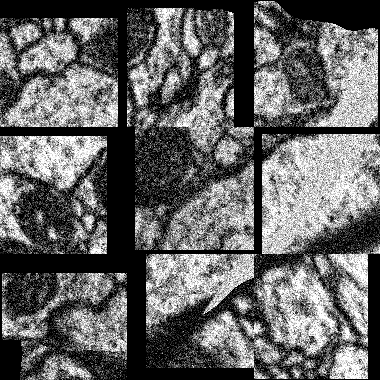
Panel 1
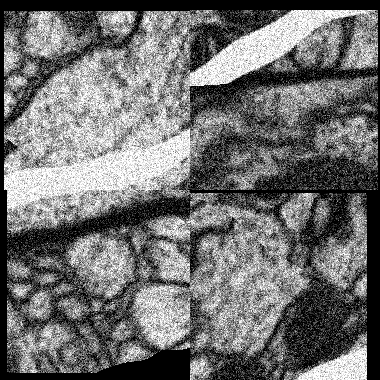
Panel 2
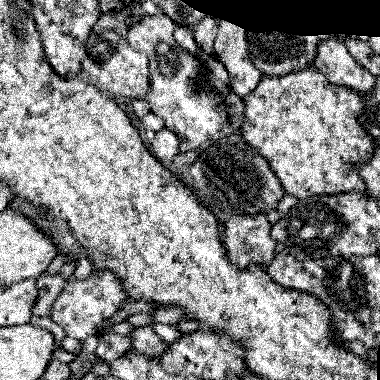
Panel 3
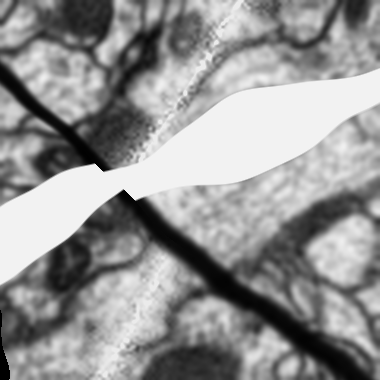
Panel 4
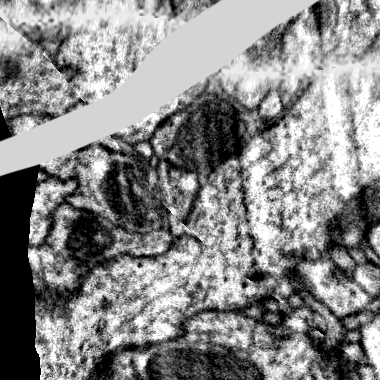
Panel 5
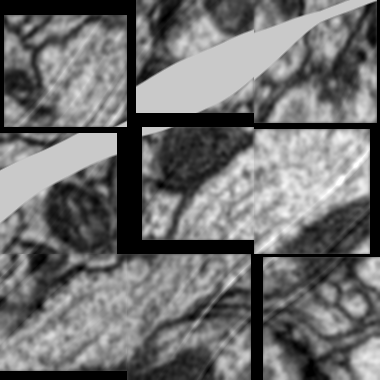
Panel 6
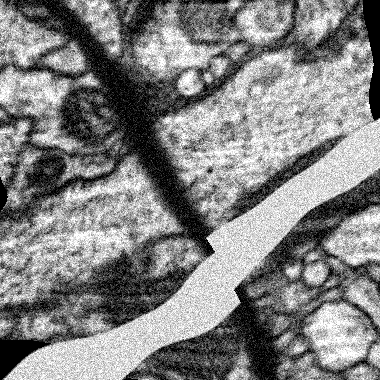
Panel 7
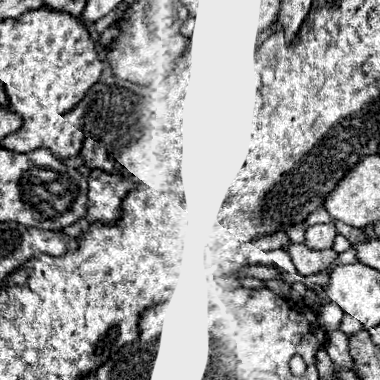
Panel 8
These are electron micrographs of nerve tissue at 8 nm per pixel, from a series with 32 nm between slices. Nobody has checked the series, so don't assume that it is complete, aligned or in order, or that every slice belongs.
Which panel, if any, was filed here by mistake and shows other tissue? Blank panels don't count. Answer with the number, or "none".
none

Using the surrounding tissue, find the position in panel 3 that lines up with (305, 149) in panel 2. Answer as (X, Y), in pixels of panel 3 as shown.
(252, 378)

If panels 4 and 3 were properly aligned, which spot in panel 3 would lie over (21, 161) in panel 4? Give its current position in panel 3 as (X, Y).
(357, 225)

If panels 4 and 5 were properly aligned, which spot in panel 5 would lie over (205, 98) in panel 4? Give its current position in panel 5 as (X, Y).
(295, 124)

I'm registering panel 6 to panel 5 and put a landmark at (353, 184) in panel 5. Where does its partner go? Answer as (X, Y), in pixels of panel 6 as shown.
(314, 214)

